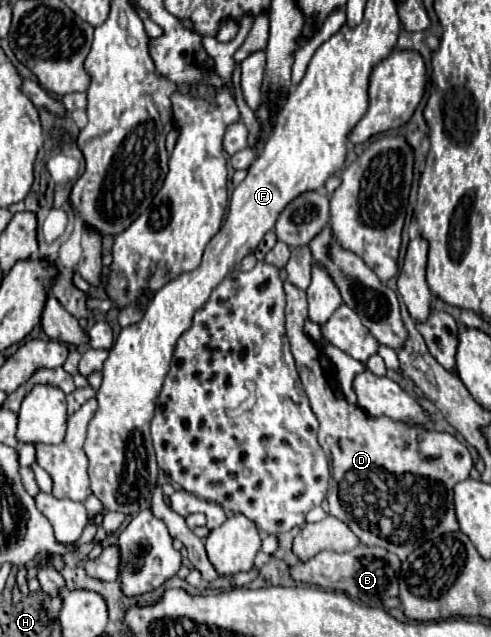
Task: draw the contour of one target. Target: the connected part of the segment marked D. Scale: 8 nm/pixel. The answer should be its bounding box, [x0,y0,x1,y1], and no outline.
[283,280,474,560]

